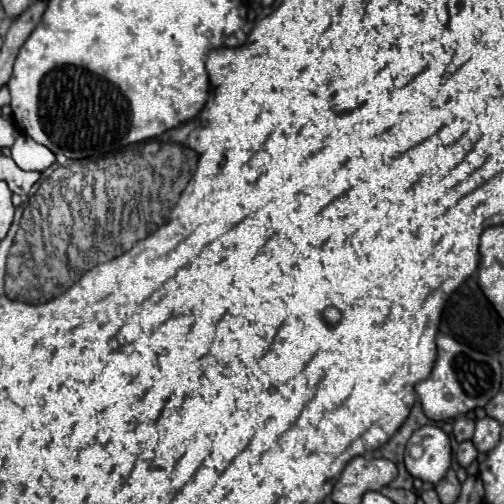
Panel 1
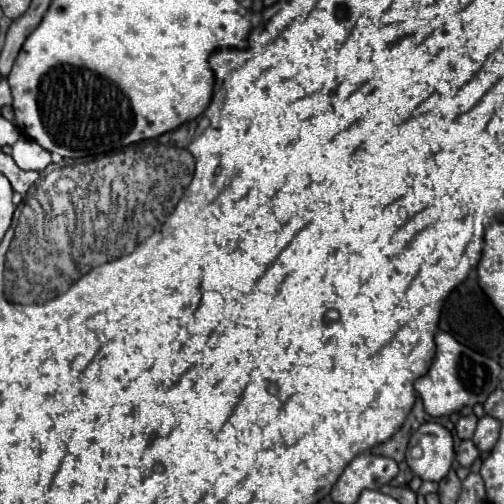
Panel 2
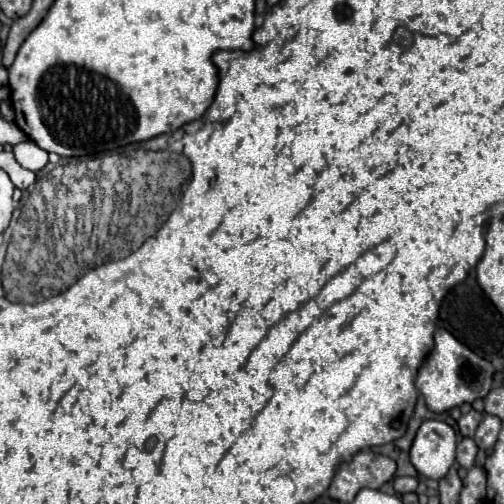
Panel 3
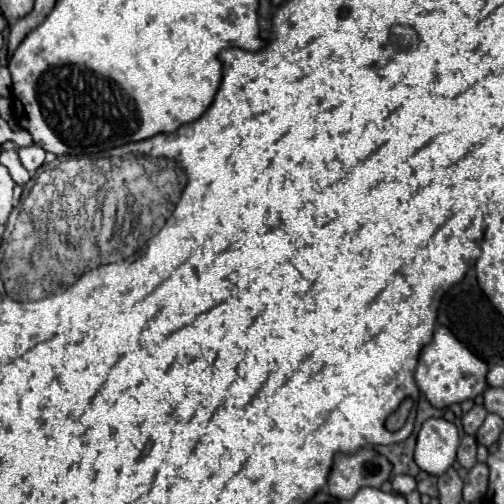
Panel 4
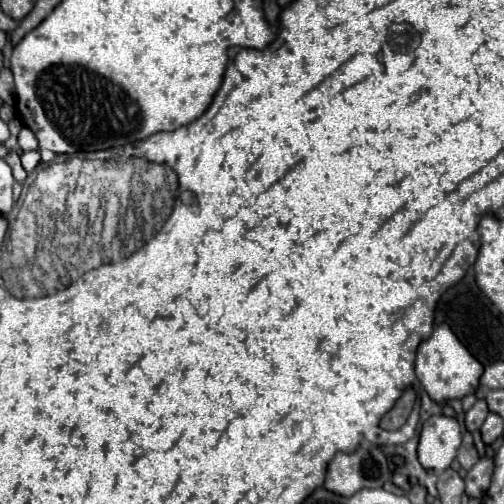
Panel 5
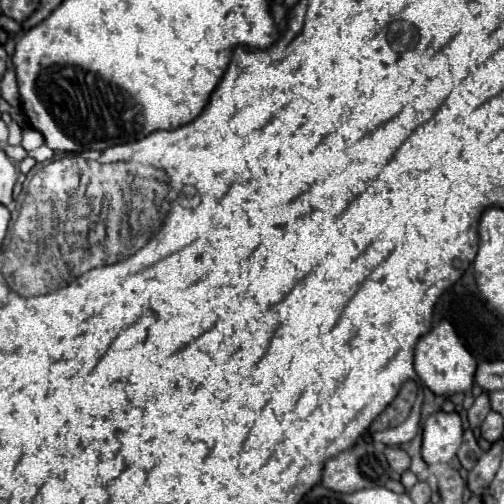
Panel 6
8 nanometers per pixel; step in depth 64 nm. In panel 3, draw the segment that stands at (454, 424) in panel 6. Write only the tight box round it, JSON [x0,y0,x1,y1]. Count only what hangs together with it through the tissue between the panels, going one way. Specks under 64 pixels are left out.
[410,420,456,478]

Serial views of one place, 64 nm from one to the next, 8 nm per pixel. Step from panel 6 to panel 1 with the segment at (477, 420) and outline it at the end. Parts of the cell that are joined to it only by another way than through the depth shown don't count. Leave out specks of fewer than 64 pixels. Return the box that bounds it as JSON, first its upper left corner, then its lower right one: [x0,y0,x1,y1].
[454,416,474,442]

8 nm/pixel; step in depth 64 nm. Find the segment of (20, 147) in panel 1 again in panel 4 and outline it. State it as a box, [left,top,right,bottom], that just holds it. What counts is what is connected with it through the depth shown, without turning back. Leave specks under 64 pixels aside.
[20,146,44,174]

